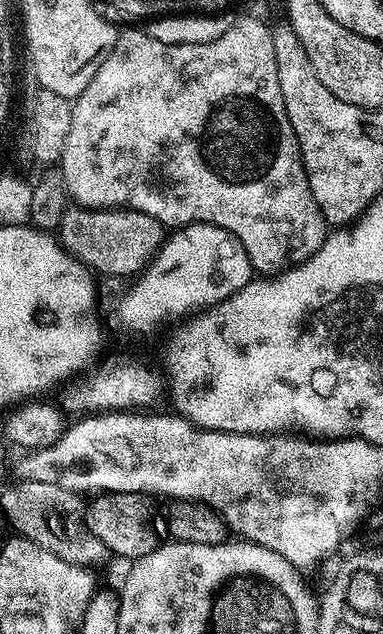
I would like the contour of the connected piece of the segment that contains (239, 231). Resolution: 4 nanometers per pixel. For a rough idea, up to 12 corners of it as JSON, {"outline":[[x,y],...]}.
{"outline":[[272,27],[124,29],[74,99],[78,205],[279,276],[329,233]]}

